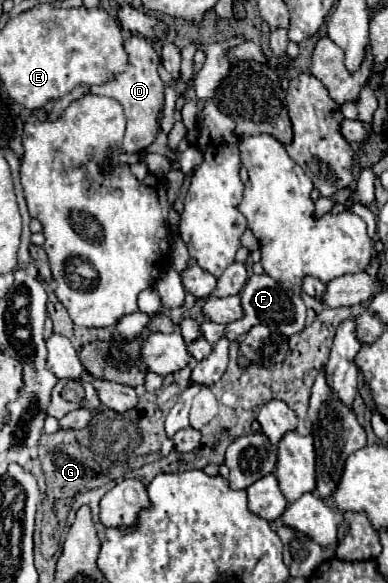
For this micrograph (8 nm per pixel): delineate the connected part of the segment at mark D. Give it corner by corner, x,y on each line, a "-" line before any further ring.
139,35
129,37
125,41
125,51
129,57
129,69
123,75
117,75
115,79
109,79
103,85
91,87
91,91
97,95
113,97
123,105
125,117
127,117
127,131
125,131
125,139
119,149
125,153
135,153
135,151
141,151
143,147
147,147
149,143
153,143
153,139
159,131
157,115
163,105
163,81
159,79
159,73
157,73
159,57
145,37
139,37

